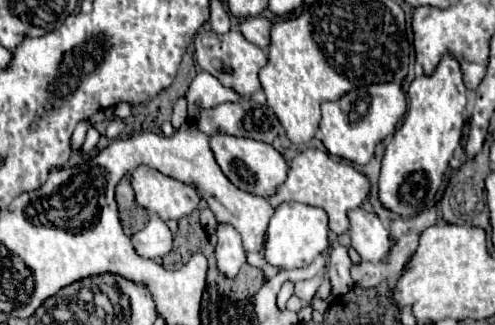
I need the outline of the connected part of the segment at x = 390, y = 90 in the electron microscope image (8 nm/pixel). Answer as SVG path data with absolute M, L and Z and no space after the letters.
M393 81L357 87L339 97L337 101L327 101L321 105L323 111L323 119L319 125L321 141L331 155L343 157L357 165L365 165L371 161L375 145L395 131L397 123L405 115L405 109L407 109L405 93Z

